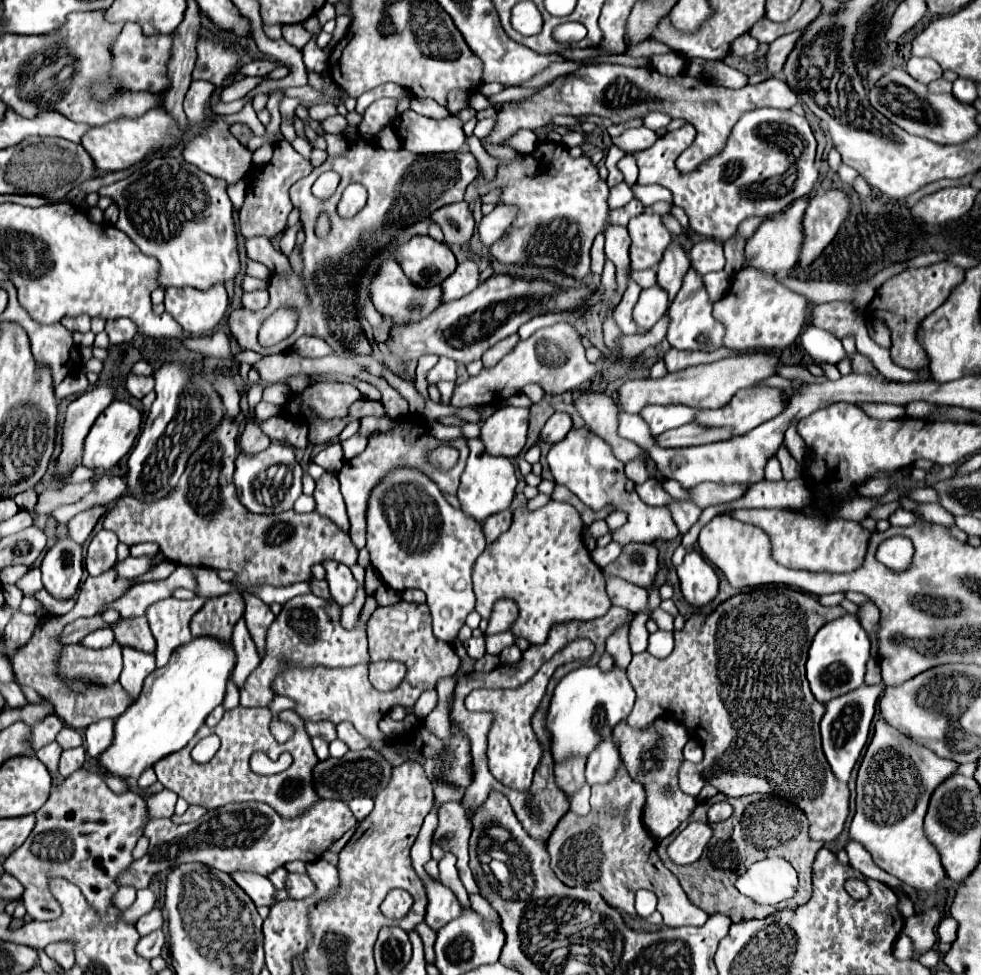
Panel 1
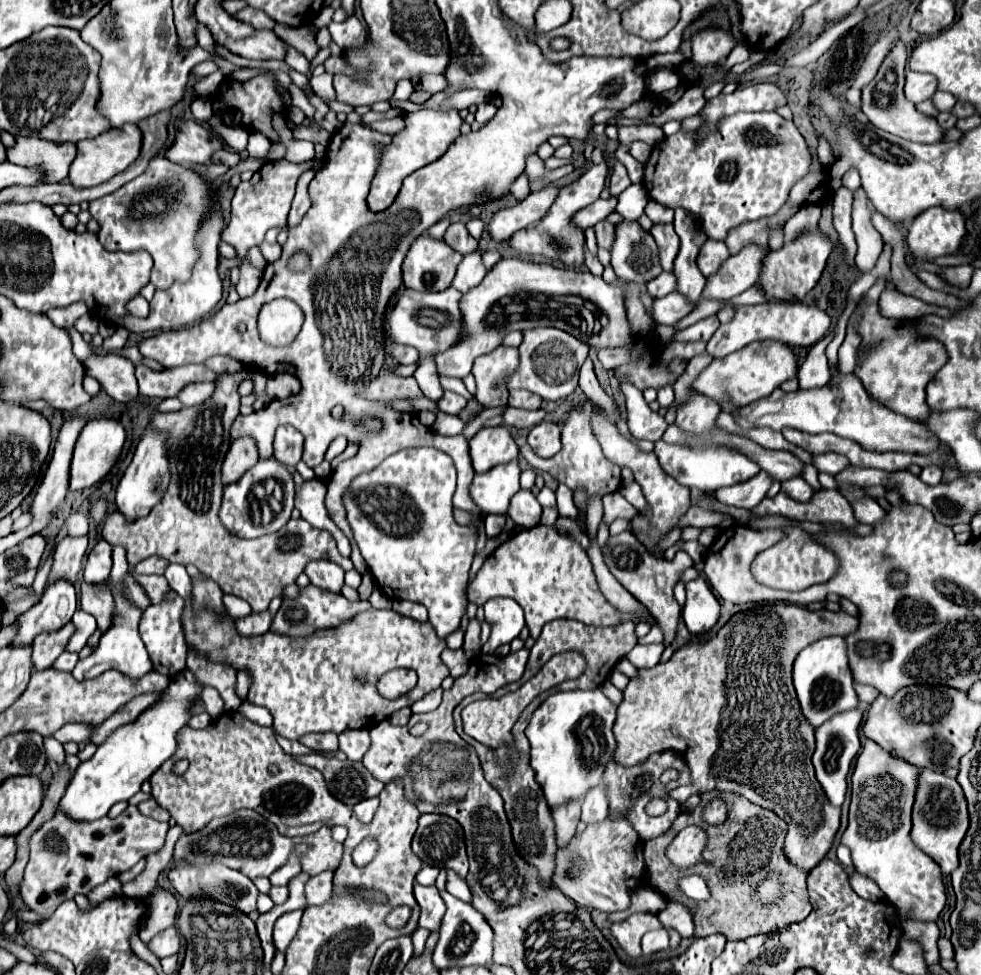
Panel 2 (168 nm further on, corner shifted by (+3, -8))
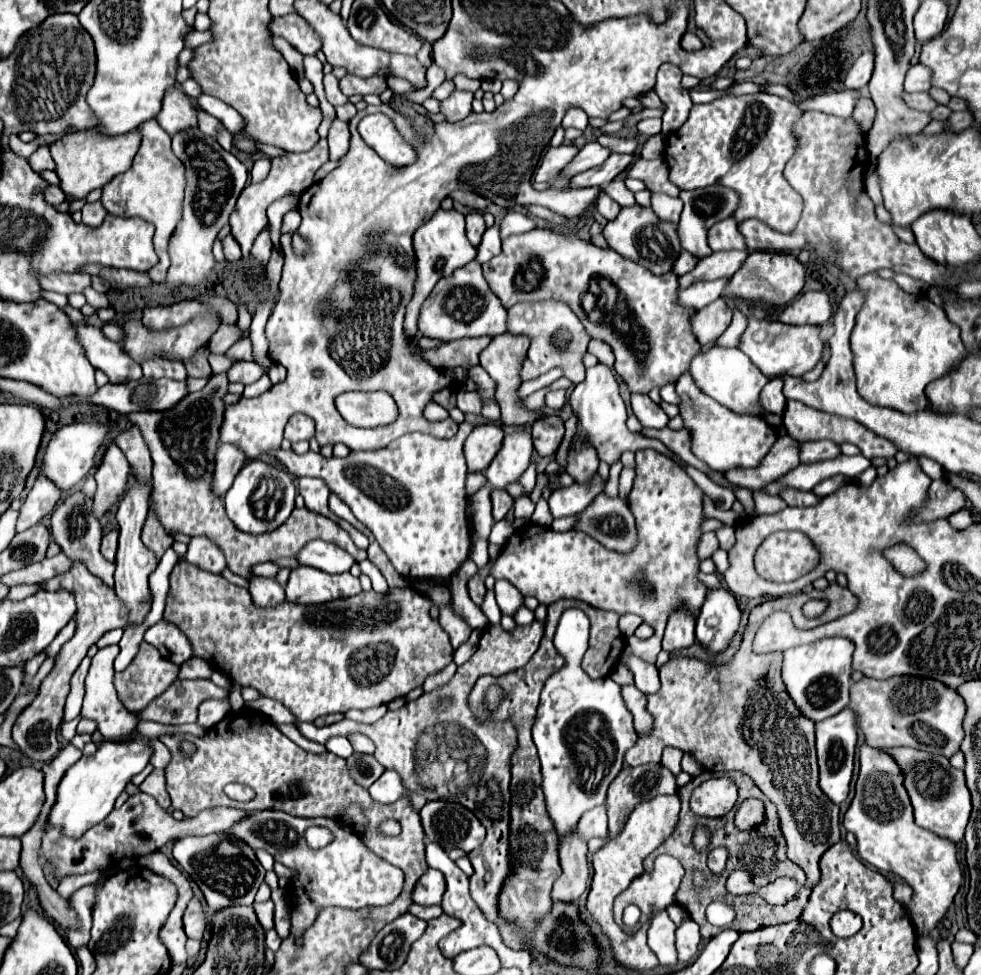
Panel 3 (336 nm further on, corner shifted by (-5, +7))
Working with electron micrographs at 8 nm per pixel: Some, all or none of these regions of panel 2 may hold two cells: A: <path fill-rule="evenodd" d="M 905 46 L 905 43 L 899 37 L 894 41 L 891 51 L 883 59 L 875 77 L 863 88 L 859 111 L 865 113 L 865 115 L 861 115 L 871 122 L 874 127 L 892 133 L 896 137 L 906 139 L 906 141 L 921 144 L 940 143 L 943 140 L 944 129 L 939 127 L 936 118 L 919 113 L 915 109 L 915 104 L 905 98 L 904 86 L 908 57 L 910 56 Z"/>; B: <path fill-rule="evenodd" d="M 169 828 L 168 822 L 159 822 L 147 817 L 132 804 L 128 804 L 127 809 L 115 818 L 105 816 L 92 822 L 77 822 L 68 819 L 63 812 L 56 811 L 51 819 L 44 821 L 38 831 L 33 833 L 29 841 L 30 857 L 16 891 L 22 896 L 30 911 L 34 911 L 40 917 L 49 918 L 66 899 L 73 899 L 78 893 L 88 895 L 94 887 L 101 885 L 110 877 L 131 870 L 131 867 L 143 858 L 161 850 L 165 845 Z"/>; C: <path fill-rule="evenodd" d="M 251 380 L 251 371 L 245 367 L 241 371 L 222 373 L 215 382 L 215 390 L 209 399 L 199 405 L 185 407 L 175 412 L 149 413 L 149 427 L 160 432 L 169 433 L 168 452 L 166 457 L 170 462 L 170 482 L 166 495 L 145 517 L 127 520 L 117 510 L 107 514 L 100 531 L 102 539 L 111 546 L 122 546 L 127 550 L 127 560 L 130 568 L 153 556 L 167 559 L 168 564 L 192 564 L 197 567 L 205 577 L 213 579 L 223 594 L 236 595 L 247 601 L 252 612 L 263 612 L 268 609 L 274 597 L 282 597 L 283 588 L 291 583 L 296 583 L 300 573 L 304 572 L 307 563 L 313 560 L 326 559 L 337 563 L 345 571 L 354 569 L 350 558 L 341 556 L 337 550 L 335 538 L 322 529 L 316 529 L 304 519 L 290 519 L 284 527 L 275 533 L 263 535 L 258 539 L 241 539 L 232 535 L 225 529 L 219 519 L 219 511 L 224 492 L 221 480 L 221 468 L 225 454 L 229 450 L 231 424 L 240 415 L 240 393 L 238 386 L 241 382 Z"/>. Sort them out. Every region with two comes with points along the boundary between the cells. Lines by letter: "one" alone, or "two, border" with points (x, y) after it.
A: one
B: one
C: one

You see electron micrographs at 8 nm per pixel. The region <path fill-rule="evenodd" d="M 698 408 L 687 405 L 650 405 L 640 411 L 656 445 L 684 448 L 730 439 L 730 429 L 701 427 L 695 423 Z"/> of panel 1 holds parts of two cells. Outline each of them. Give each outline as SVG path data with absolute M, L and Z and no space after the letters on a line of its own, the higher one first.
M650 405L640 411L644 422L648 424L652 436L657 437L665 431L695 422L698 408L687 405Z
M690 422L665 431L654 439L656 445L662 448L684 448L720 442L732 436L730 429L701 427L695 422Z

